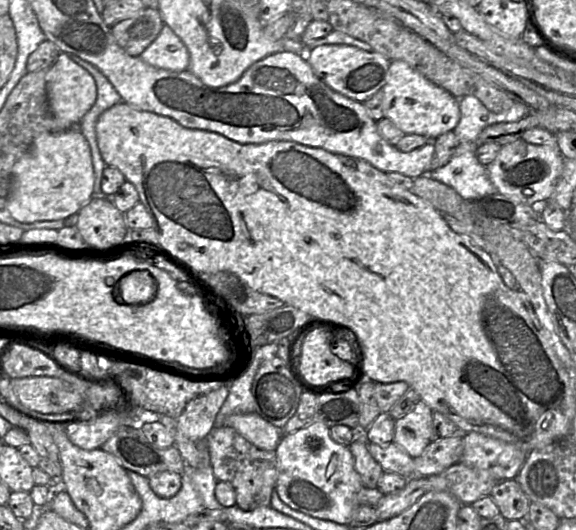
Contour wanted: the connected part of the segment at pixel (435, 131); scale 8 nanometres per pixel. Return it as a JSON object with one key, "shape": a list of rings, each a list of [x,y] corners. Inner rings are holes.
{"shape":[[[390,61],[382,91],[384,117],[406,135],[422,135],[432,141],[453,131],[460,120],[459,99],[429,81],[404,61]]]}

